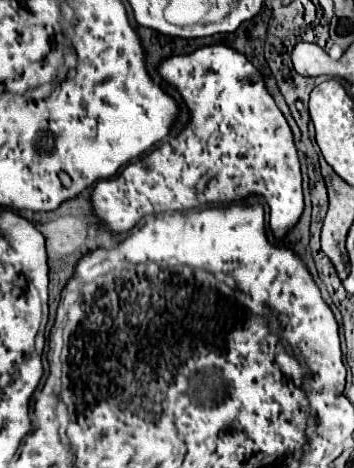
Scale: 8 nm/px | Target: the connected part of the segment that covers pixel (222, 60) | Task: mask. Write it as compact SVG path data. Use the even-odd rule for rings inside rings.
M213 44L197 48L185 56L169 56L161 60L157 74L179 92L185 108L189 110L189 122L177 136L169 136L159 148L151 150L141 160L127 164L119 176L99 180L95 184L91 194L91 212L99 220L99 228L111 234L123 234L135 228L143 216L153 212L191 210L209 202L233 204L247 200L249 196L263 196L269 204L269 228L277 240L283 240L299 222L305 208L301 188L303 178L293 132L267 92L257 68L237 50Z

